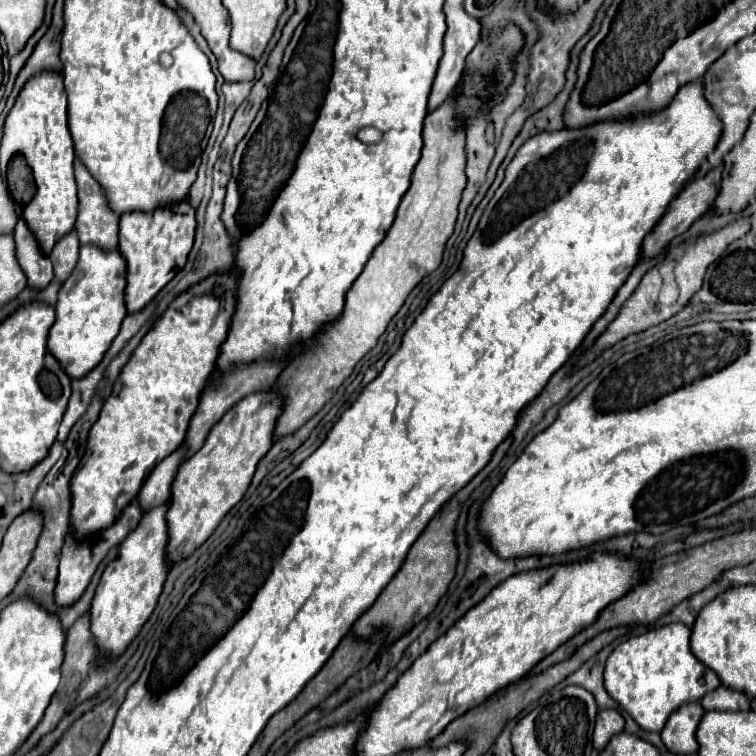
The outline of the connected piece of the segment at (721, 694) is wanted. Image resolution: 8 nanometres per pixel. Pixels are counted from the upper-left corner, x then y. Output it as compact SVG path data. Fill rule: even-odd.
M720 685L718 689L706 693L706 697L702 697L702 707L706 711L718 709L718 711L736 711L738 709L738 691Z

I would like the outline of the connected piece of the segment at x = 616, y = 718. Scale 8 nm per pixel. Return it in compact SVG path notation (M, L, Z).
M602 709L596 715L596 727L594 727L594 749L602 751L612 735L624 731L624 719L616 709Z

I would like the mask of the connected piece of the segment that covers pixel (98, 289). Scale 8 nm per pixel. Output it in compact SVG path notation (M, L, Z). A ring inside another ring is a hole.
M82 245L80 259L72 275L62 283L56 301L56 321L50 329L48 349L62 361L70 377L82 377L98 365L110 341L118 335L122 317L126 317L124 289L126 289L126 259L118 249L106 253L96 245Z

